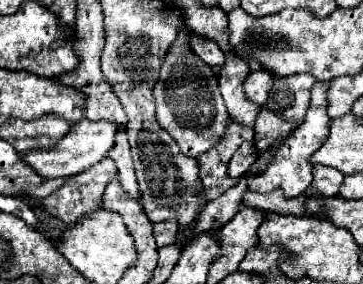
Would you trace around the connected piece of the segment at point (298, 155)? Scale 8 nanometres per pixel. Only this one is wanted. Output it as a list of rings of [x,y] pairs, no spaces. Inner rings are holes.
[[[321,81],[313,87],[311,105],[309,105],[309,111],[305,115],[303,125],[299,125],[283,145],[279,145],[277,149],[265,151],[265,153],[261,153],[257,157],[255,167],[251,167],[247,171],[247,187],[249,187],[249,191],[269,193],[269,191],[273,191],[277,187],[277,189],[283,191],[283,195],[287,199],[293,199],[293,197],[301,195],[311,185],[313,167],[311,167],[309,159],[329,135],[329,115],[325,111],[325,107],[327,107],[327,103],[325,103],[325,87],[327,87],[327,83],[321,83]]]

